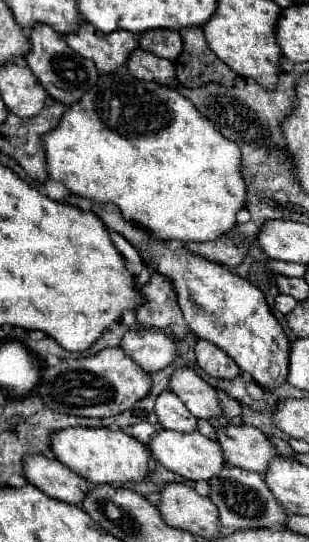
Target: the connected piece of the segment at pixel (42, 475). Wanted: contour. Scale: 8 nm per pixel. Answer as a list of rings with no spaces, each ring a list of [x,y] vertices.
[[[29,455],[23,459],[23,475],[45,495],[69,505],[79,505],[89,491],[89,483],[83,477],[45,455]]]

